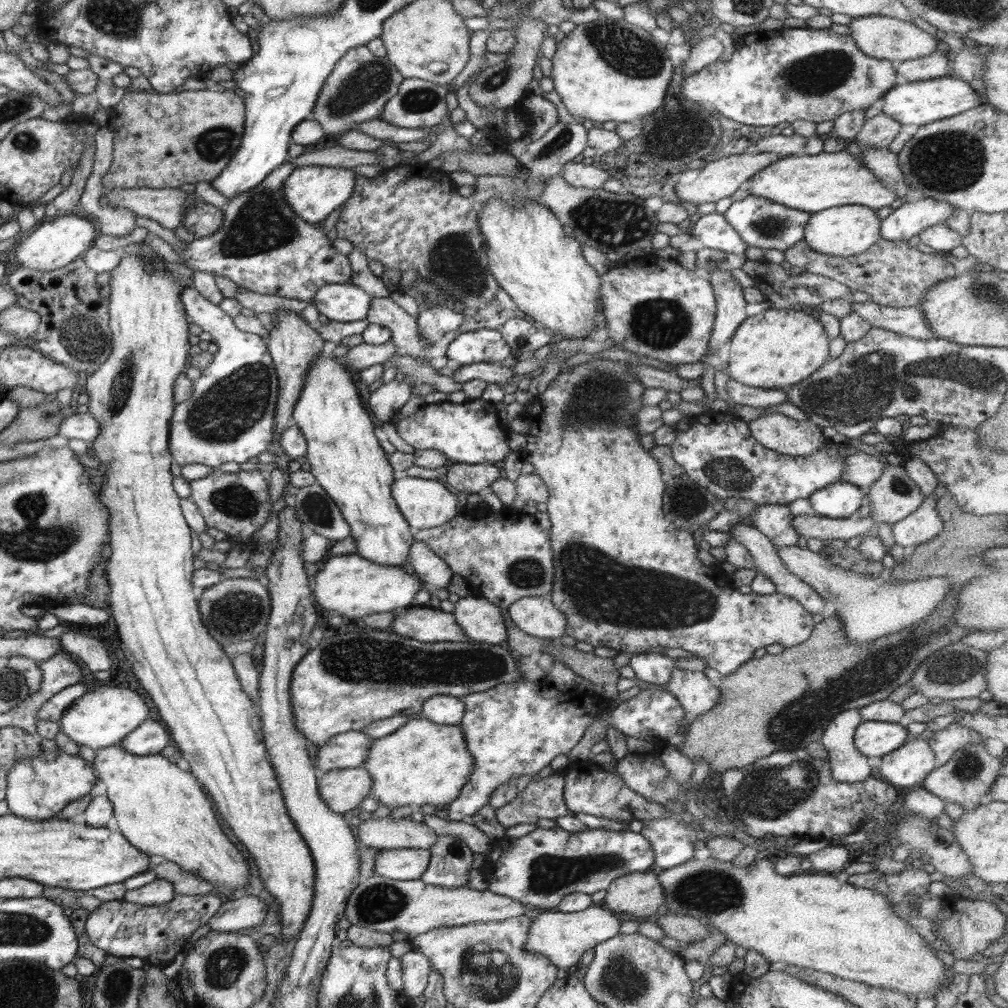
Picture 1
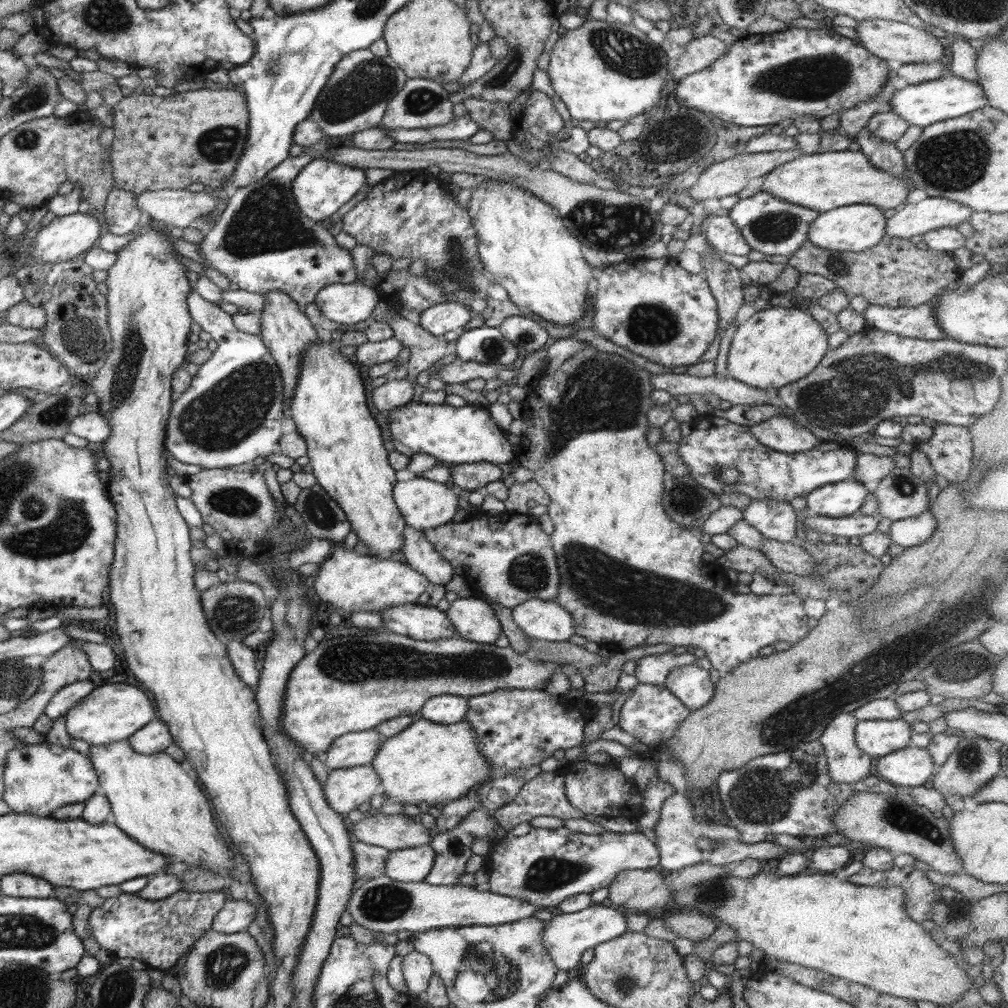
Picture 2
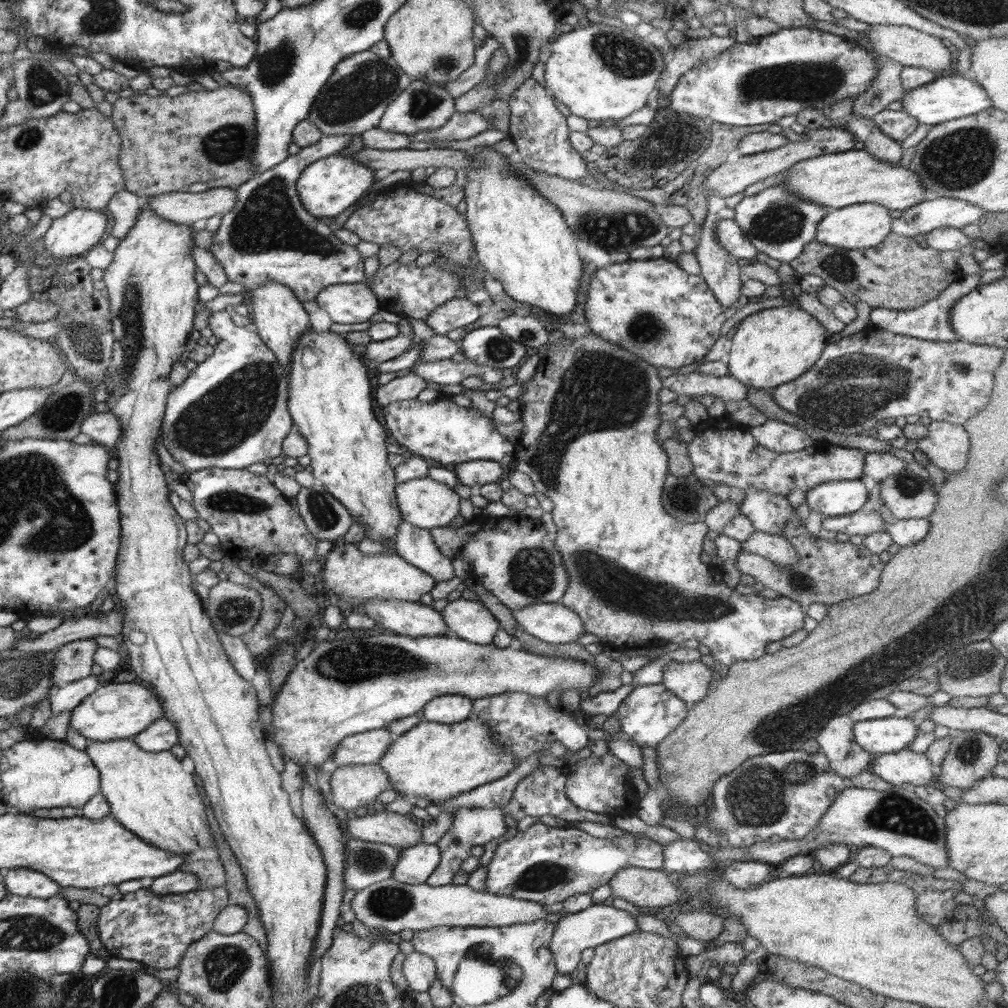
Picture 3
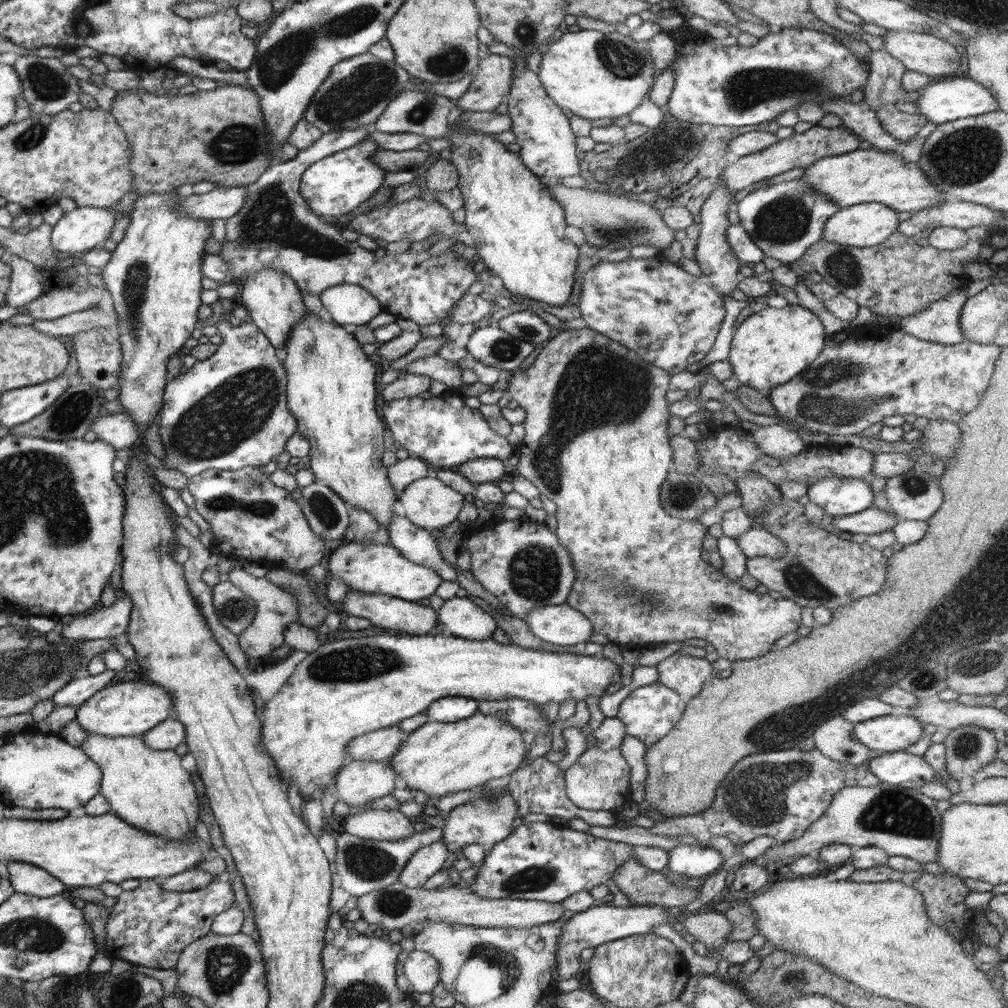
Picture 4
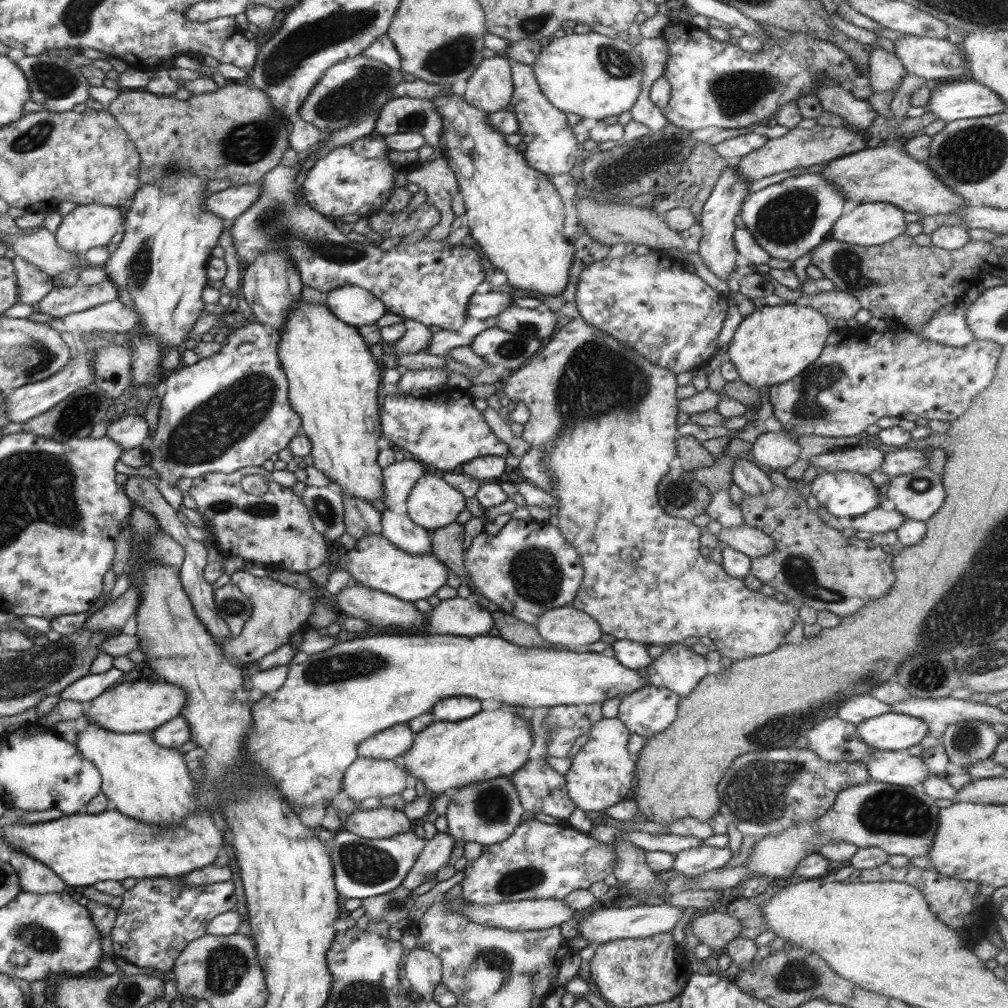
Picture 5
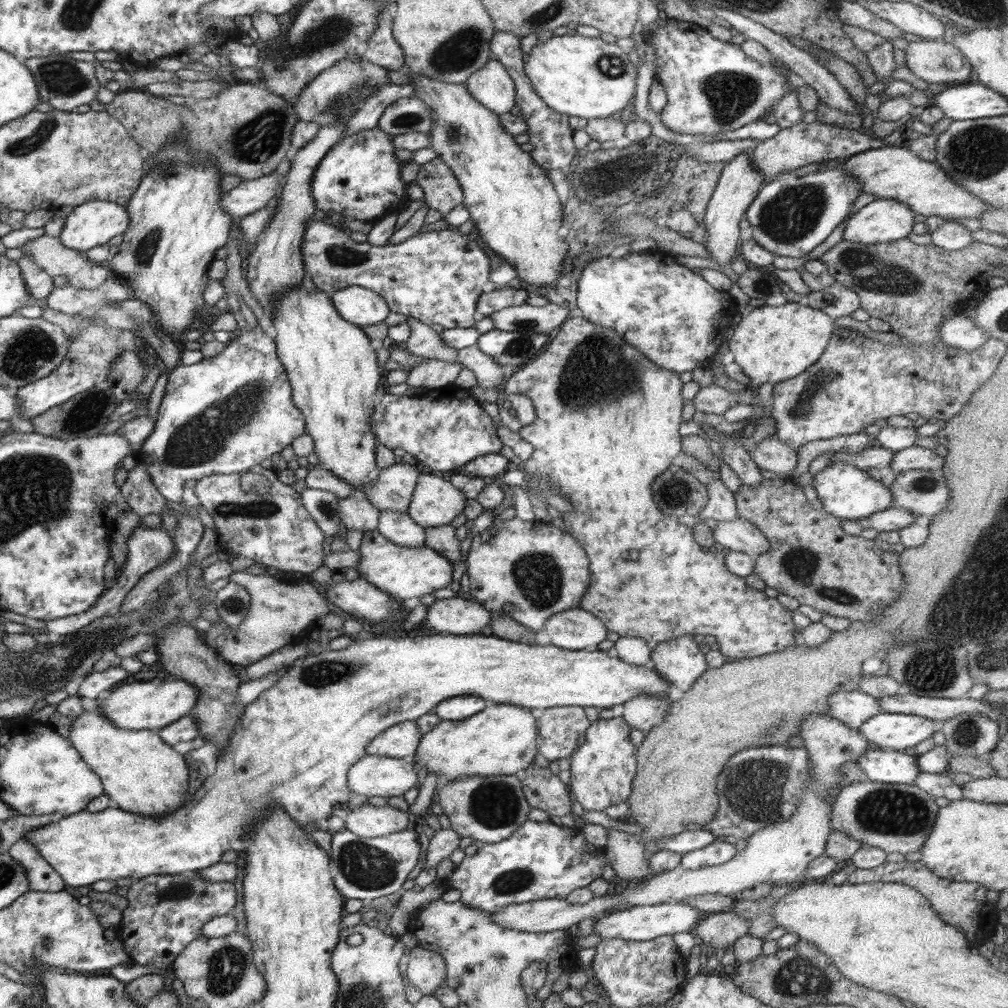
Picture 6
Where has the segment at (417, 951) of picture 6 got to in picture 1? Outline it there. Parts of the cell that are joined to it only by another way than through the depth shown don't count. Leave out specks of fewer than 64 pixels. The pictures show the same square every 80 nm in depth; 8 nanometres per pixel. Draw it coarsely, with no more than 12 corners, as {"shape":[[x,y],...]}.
{"shape":[[412,950],[399,958],[403,992],[420,1002],[431,962]]}

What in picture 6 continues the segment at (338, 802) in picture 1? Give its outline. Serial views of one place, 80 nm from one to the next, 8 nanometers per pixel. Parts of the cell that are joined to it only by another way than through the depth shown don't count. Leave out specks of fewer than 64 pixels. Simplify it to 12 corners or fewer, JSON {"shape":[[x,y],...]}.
{"shape":[[366,755],[347,774],[360,796],[403,796],[414,762]]}

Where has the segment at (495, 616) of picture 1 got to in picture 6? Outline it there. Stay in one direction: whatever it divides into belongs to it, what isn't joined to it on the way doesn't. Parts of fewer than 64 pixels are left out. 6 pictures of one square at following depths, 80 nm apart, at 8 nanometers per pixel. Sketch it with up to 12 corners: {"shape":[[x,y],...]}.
{"shape":[[464,595],[436,599],[426,622],[442,635],[473,635],[491,611]]}

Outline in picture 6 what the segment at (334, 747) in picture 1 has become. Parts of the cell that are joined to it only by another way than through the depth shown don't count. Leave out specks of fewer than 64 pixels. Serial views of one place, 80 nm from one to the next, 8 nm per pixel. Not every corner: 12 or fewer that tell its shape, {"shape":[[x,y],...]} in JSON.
{"shape":[[414,720],[373,738],[365,754],[414,756],[422,732]]}

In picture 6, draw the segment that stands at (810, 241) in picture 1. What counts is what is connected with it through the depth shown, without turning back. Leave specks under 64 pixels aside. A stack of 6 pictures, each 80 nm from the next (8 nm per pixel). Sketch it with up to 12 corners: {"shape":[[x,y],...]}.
{"shape":[[874,199],[844,222],[844,241],[906,238],[916,213]]}

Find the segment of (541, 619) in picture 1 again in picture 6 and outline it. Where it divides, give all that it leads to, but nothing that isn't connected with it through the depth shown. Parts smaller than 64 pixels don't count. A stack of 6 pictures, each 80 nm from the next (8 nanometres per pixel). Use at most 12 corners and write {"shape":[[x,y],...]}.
{"shape":[[579,606],[553,614],[550,645],[596,651],[604,623]]}

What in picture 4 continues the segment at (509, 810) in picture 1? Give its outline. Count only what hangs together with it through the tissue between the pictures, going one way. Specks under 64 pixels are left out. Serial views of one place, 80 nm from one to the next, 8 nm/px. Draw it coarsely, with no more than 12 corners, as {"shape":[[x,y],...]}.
{"shape":[[553,756],[527,759],[508,777],[517,816],[530,812],[615,826],[609,810],[576,806]]}

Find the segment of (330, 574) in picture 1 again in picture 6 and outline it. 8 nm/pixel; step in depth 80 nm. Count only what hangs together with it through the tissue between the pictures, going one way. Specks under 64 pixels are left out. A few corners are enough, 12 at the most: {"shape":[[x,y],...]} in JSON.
{"shape":[[364,532],[355,568],[394,598],[452,582],[454,564],[426,545]]}

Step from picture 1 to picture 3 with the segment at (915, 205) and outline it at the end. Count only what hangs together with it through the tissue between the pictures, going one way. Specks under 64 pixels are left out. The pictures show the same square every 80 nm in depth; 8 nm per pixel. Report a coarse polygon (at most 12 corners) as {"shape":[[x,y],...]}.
{"shape":[[924,200],[892,222],[910,238],[962,229],[988,214],[966,200]]}

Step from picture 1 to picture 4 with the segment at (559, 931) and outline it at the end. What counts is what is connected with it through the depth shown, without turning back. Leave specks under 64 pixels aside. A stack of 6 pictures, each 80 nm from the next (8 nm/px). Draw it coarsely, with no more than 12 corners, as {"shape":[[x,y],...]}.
{"shape":[[592,906],[561,925],[559,980],[572,978],[585,948],[650,933],[664,907]]}

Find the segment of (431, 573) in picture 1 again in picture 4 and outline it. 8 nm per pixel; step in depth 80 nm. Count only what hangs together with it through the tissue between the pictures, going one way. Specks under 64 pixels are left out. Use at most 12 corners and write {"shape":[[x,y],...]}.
{"shape":[[393,514],[390,544],[404,558],[457,580],[430,530]]}

